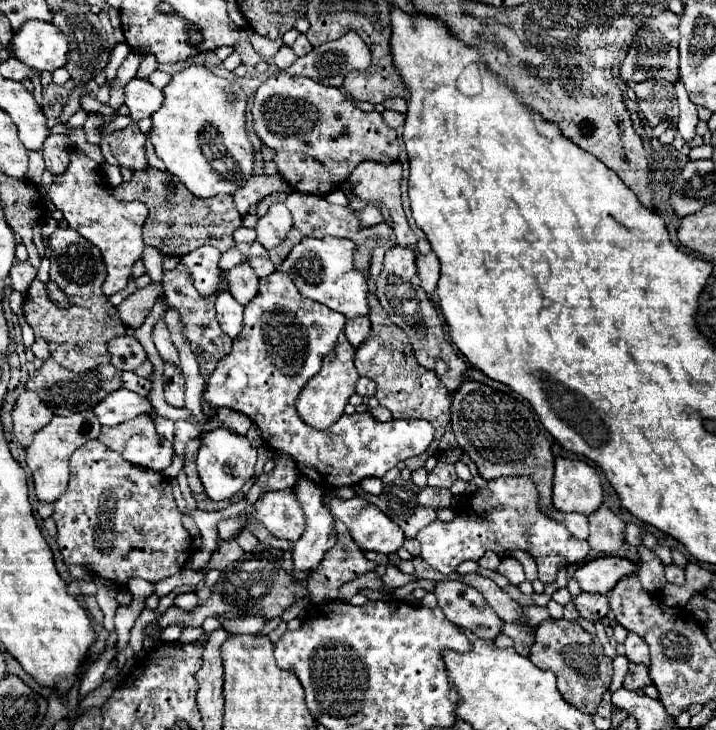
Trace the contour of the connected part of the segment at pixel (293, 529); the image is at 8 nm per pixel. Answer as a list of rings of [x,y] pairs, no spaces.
[[[294,488],[264,492],[248,518],[262,524],[272,536],[288,542],[296,542],[306,528],[306,518]]]

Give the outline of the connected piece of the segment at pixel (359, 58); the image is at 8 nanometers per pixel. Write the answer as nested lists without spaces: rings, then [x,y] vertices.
[[[346,34],[336,42],[326,42],[310,54],[298,58],[286,72],[292,76],[308,76],[326,86],[340,88],[350,70],[366,70],[370,50],[358,34]]]

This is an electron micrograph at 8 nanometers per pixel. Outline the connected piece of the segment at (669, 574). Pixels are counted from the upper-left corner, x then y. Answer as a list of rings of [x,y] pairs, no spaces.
[[[674,564],[666,566],[666,580],[670,584],[682,584],[684,582],[684,570],[678,568],[678,566],[674,566]]]

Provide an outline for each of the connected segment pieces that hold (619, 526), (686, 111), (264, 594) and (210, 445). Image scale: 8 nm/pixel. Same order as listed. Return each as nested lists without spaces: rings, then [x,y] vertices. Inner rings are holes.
[[[600,506],[596,514],[588,516],[588,520],[590,520],[590,538],[588,538],[590,548],[600,556],[616,556],[618,548],[624,544],[626,524],[606,506]]]
[[[678,80],[678,84],[676,84],[676,92],[678,92],[678,104],[680,104],[680,113],[676,128],[678,128],[680,136],[688,142],[688,140],[692,140],[694,134],[696,134],[694,128],[696,128],[699,122],[698,112],[696,106],[692,104],[692,100],[688,98],[688,94],[686,94],[686,90],[684,90],[684,86],[682,86],[680,80]]]
[[[266,554],[254,556],[248,560],[238,560],[228,564],[222,570],[220,580],[214,584],[210,598],[202,606],[196,606],[192,612],[184,612],[172,606],[166,610],[164,616],[158,618],[158,622],[160,622],[160,630],[172,622],[184,622],[186,626],[202,626],[206,616],[230,618],[230,612],[232,616],[264,616],[266,620],[272,620],[280,616],[286,608],[290,608],[296,598],[308,598],[306,590],[308,590],[306,584],[292,586],[292,582],[288,582],[288,572],[282,568],[280,556],[266,556]]]
[[[216,428],[200,434],[200,452],[198,452],[198,476],[202,480],[204,492],[210,500],[228,500],[238,490],[242,490],[244,482],[254,476],[256,464],[256,448],[250,446],[246,436],[230,432],[228,428]]]

